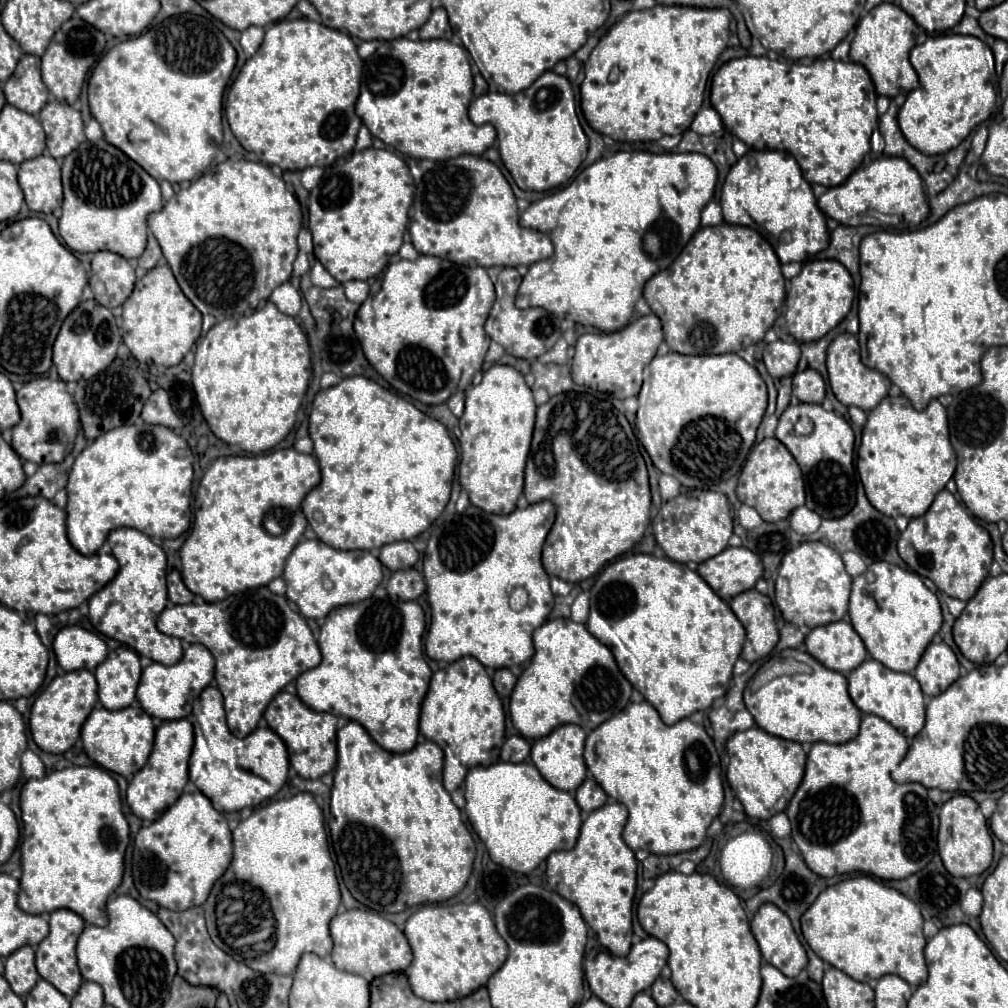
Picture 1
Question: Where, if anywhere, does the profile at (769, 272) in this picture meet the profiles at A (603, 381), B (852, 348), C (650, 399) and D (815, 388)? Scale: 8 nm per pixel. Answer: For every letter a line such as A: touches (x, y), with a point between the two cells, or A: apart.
A: touches (658, 346)
B: apart
C: touches (689, 354)
D: apart

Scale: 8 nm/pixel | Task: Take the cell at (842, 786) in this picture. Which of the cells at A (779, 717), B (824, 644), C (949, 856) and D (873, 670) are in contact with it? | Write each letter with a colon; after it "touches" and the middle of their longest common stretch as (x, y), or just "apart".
A: touches (840, 743)
B: apart
C: touches (937, 829)
D: touches (889, 723)

